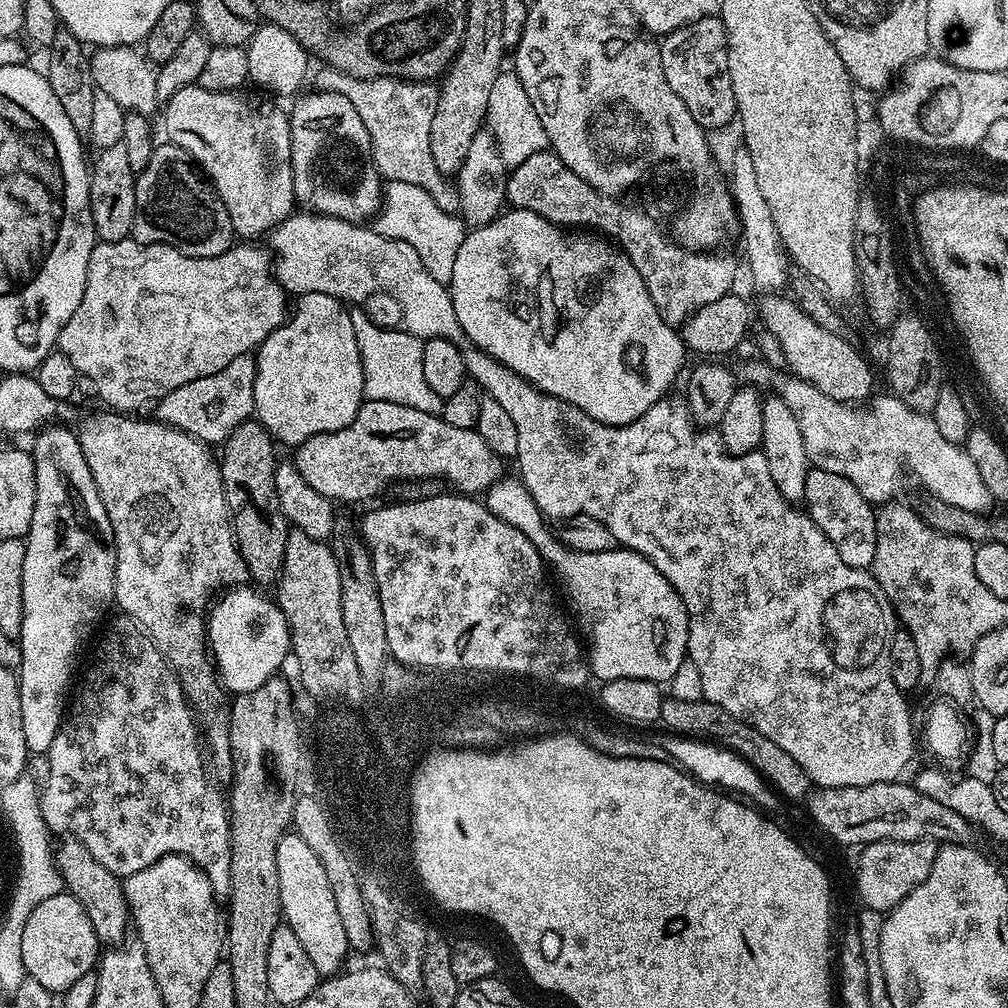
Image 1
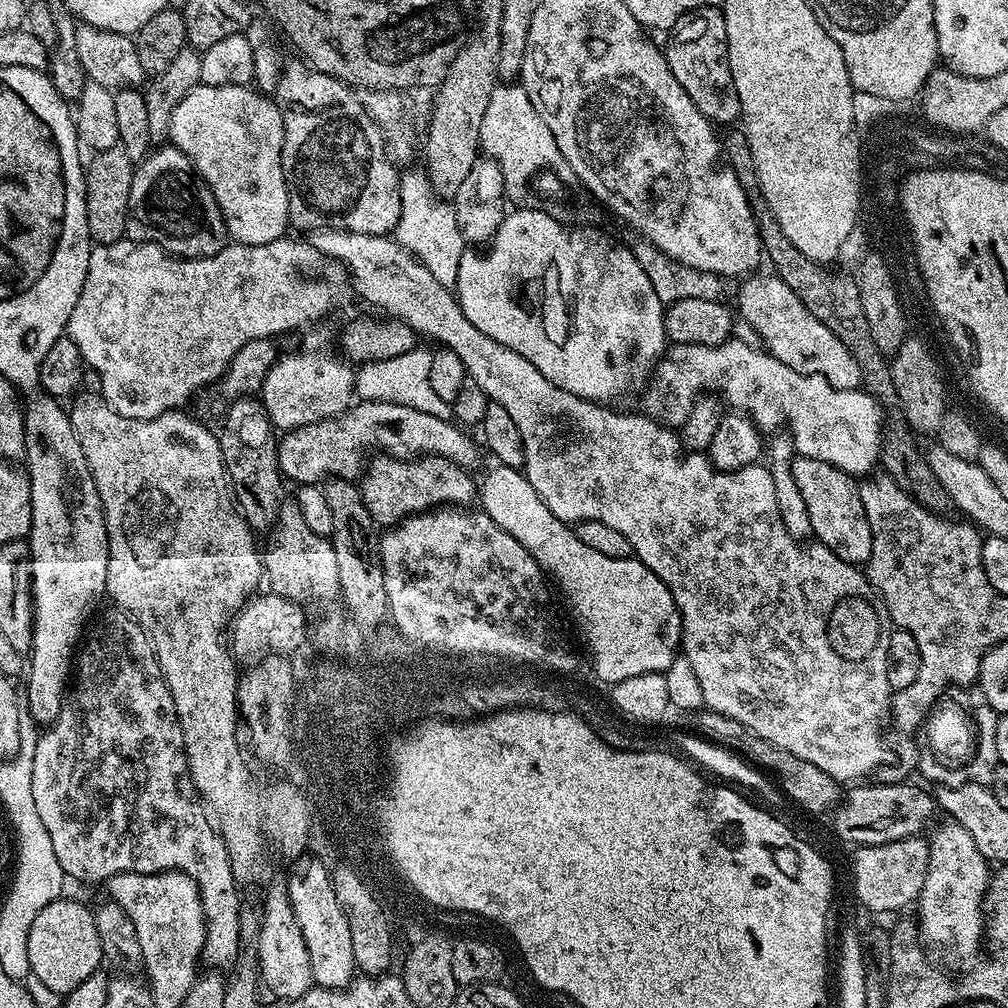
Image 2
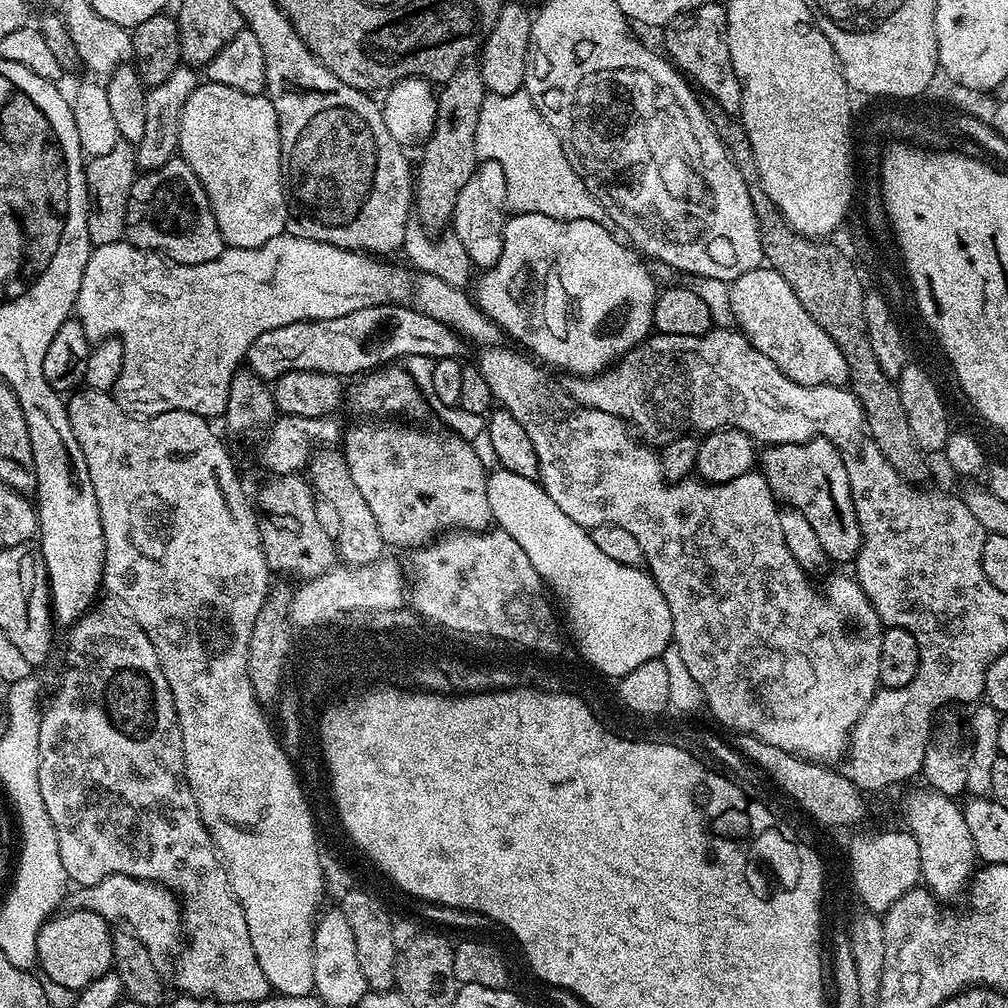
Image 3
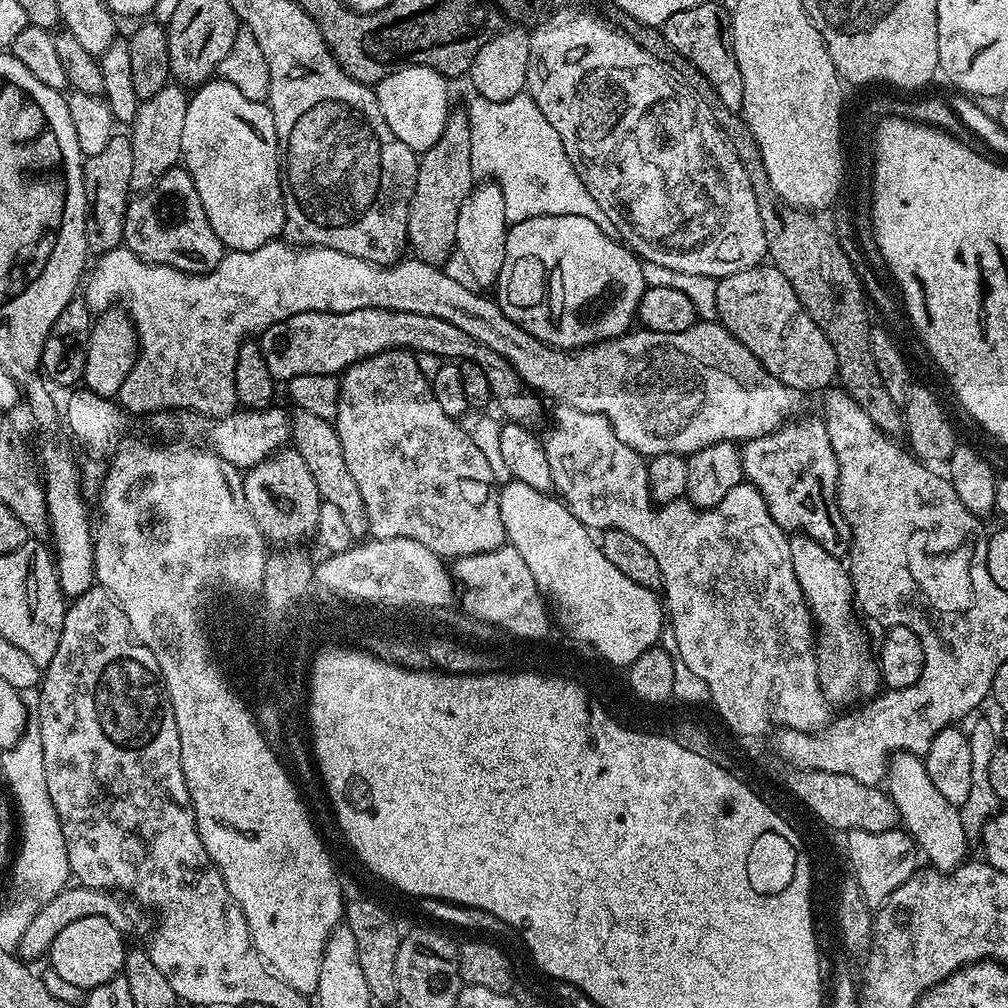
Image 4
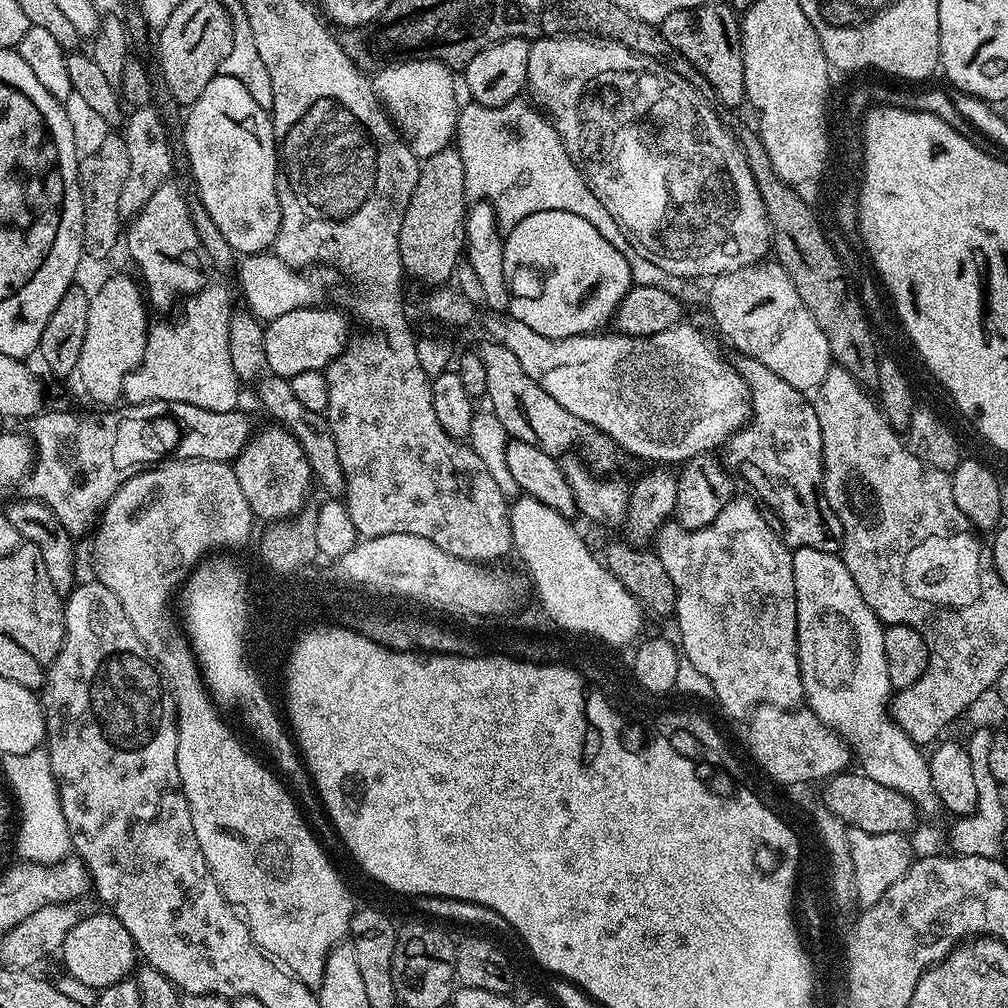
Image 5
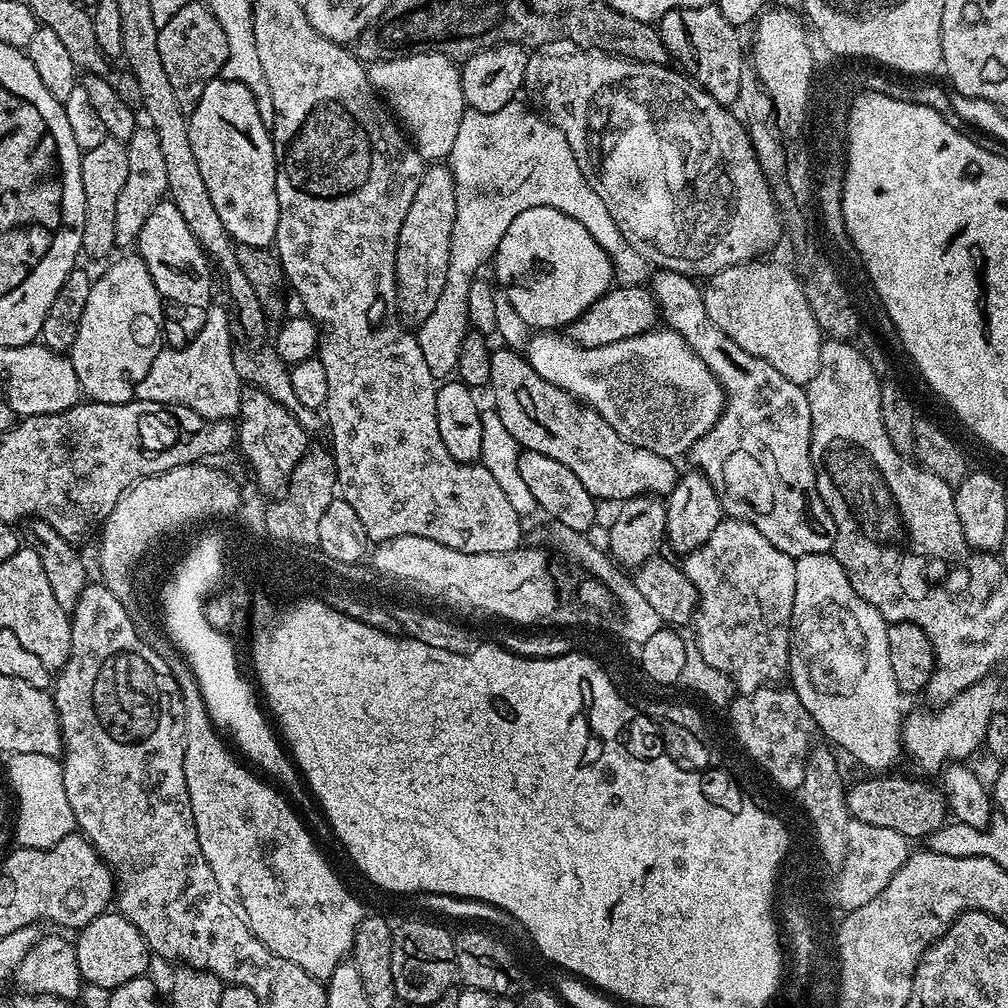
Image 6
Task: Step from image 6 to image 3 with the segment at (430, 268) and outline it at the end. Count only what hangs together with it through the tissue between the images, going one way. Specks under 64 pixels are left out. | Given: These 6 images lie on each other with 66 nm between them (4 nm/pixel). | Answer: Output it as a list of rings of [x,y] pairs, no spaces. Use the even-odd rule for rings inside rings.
[[[476,66],[459,68],[439,89],[436,121],[432,133],[422,145],[424,157],[414,176],[414,216],[421,228],[444,230],[452,223],[452,211],[458,202],[458,194],[462,186],[470,182],[470,174],[474,174],[478,163],[478,110],[482,110],[485,95],[482,74]]]

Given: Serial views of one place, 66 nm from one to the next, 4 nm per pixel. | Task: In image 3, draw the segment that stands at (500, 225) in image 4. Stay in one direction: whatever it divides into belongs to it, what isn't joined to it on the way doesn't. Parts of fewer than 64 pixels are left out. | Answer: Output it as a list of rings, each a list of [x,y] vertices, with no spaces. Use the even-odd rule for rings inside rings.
[[[480,160],[474,174],[470,174],[470,182],[466,182],[458,194],[450,225],[451,231],[456,233],[455,243],[459,245],[459,251],[468,255],[469,262],[477,264],[477,269],[494,267],[502,254],[507,208],[506,174],[502,174],[502,166],[493,160]]]

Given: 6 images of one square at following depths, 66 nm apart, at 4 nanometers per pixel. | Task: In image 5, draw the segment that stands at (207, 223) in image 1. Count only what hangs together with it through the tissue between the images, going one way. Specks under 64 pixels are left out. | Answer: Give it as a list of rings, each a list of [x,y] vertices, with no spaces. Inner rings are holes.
[[[176,182],[158,186],[150,202],[146,202],[139,214],[131,217],[129,224],[132,225],[126,228],[128,252],[140,267],[139,279],[153,309],[168,308],[176,299],[193,296],[206,287],[204,271],[209,271],[210,261],[194,226],[192,204]]]

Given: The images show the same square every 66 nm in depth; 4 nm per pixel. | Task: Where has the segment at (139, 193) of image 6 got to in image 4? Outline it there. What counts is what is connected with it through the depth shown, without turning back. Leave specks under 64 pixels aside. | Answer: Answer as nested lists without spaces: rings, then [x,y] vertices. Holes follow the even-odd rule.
[[[169,82],[165,88],[158,90],[154,98],[140,102],[140,109],[134,122],[130,125],[130,151],[132,151],[132,173],[130,186],[132,192],[139,194],[150,190],[166,170],[177,167],[182,157],[182,126],[186,126],[186,110],[189,93],[181,85]]]

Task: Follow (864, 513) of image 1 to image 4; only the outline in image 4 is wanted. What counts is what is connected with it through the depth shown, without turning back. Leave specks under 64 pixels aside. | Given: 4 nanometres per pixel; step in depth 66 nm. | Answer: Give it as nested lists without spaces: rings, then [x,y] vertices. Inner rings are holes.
[[[820,418],[800,419],[747,441],[740,448],[744,479],[762,494],[780,528],[814,538],[826,554],[844,558],[852,549],[852,531],[836,501],[838,462],[834,458],[834,446],[830,446],[828,425]]]

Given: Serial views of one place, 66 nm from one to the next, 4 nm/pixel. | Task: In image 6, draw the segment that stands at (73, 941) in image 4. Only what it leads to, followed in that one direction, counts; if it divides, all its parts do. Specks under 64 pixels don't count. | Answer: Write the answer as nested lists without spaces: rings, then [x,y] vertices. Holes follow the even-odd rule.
[[[109,910],[94,918],[84,928],[79,929],[75,937],[78,970],[84,984],[106,986],[113,989],[122,986],[122,982],[130,982],[130,978],[138,978],[149,971],[150,953],[148,943],[138,934],[134,922],[121,916],[119,911]]]

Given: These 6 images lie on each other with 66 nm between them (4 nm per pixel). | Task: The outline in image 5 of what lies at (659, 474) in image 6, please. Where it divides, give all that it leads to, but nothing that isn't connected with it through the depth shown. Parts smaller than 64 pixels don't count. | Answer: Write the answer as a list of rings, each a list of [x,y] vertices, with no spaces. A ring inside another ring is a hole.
[[[485,340],[486,342],[477,345],[476,351],[482,358],[483,366],[486,367],[486,386],[487,401],[490,402],[490,410],[502,423],[503,428],[508,432],[511,439],[522,442],[529,442],[532,446],[537,446],[540,450],[545,450],[555,456],[562,456],[569,446],[578,443],[584,448],[584,452],[588,458],[587,463],[600,474],[606,474],[614,464],[616,456],[618,457],[615,444],[603,433],[597,432],[591,425],[585,424],[584,420],[578,418],[574,414],[570,414],[565,407],[559,406],[558,402],[550,394],[546,394],[544,390],[528,374],[522,366],[519,365],[518,358],[515,357],[504,344],[497,344],[493,340]]]

